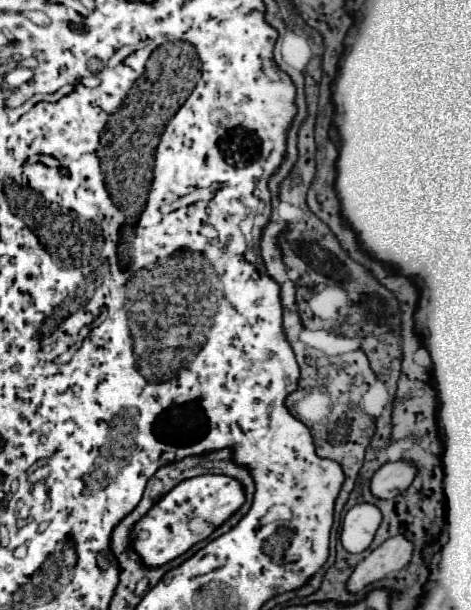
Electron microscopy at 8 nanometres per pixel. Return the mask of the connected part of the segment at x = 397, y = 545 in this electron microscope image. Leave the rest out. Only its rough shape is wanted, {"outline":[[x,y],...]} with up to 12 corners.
{"outline":[[393,536],[357,564],[347,590],[399,572],[409,564],[413,544]]}

